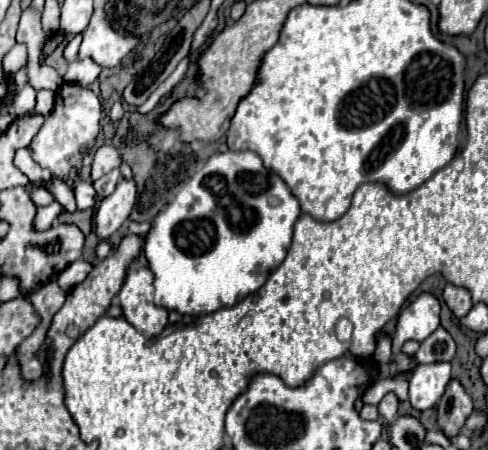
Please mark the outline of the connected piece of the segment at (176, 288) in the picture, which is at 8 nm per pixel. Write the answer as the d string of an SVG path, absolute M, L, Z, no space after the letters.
M225 151L225 153L215 153L213 157L209 157L209 161L203 165L203 169L199 169L181 189L179 193L175 195L173 203L157 215L157 219L153 221L153 227L147 235L147 241L145 241L145 257L149 261L149 267L155 275L155 305L157 307L165 307L169 311L177 311L181 315L207 315L207 313L213 313L221 307L231 307L235 303L239 303L241 299L249 297L251 293L255 293L267 279L267 275L283 263L285 255L287 255L287 249L291 245L291 237L293 237L293 225L295 221L301 217L301 207L299 207L299 201L297 197L291 193L291 189L287 187L287 183L271 169L267 169L261 161L261 157L253 151Z

